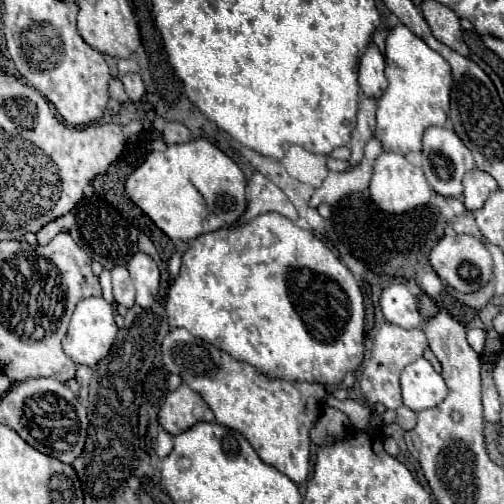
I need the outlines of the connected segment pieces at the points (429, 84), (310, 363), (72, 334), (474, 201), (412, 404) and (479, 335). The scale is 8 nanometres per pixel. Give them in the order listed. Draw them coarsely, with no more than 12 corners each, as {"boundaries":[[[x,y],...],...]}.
{"boundaries":[[[407,26],[385,40],[375,136],[421,150],[447,122],[451,68]],[[277,212],[203,234],[169,326],[337,386],[363,294]],[[85,298],[71,316],[63,350],[95,366],[117,336],[111,304]],[[477,168],[465,174],[463,204],[479,210],[499,188],[493,176]],[[425,358],[403,368],[403,404],[421,412],[441,404],[447,386]],[[469,328],[467,342],[473,350],[485,350],[485,330]]]}

